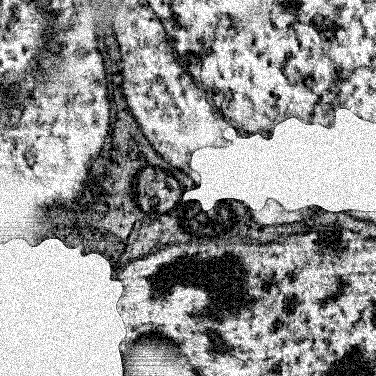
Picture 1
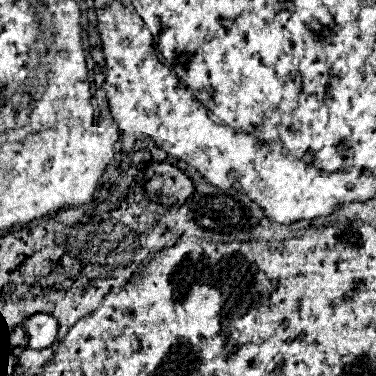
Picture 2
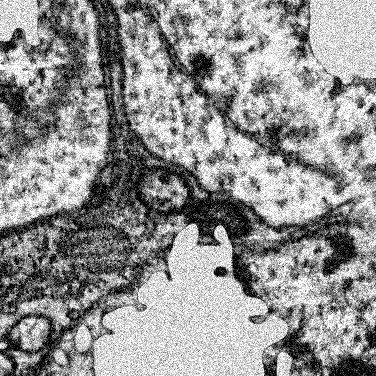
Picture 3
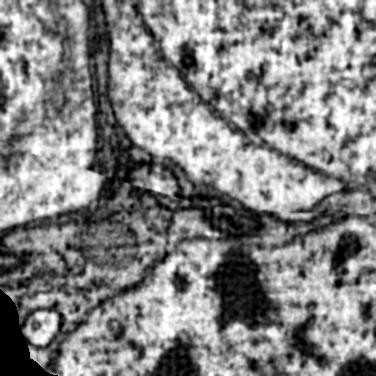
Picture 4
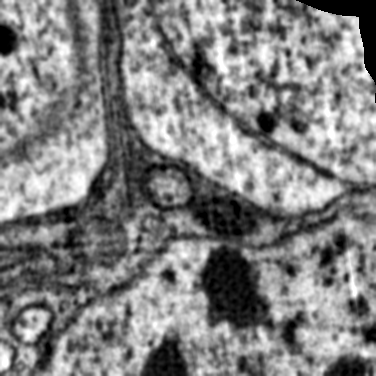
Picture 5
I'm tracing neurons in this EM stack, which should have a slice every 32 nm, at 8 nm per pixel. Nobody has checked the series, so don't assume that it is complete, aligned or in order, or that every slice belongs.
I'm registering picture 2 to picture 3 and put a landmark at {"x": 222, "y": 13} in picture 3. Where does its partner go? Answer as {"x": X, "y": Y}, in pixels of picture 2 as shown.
{"x": 205, "y": 7}

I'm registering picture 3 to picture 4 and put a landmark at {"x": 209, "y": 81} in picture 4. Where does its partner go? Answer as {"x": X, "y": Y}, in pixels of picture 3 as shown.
{"x": 224, "y": 88}

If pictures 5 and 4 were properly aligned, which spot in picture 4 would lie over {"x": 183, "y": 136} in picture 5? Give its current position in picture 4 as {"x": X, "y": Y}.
{"x": 172, "y": 134}

